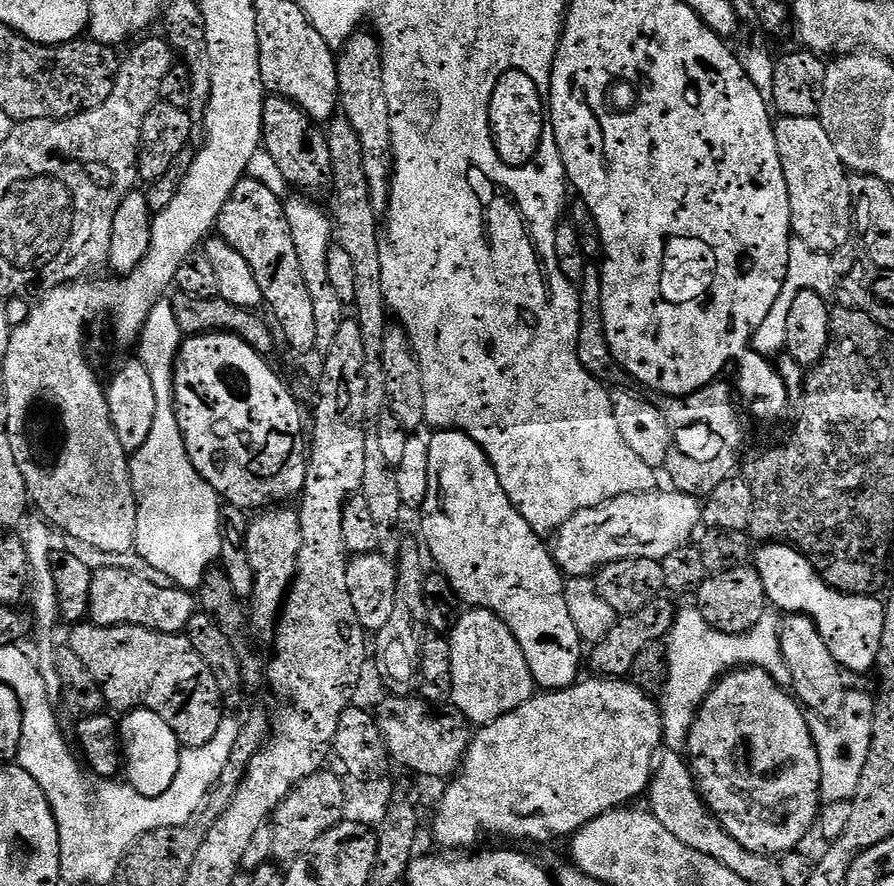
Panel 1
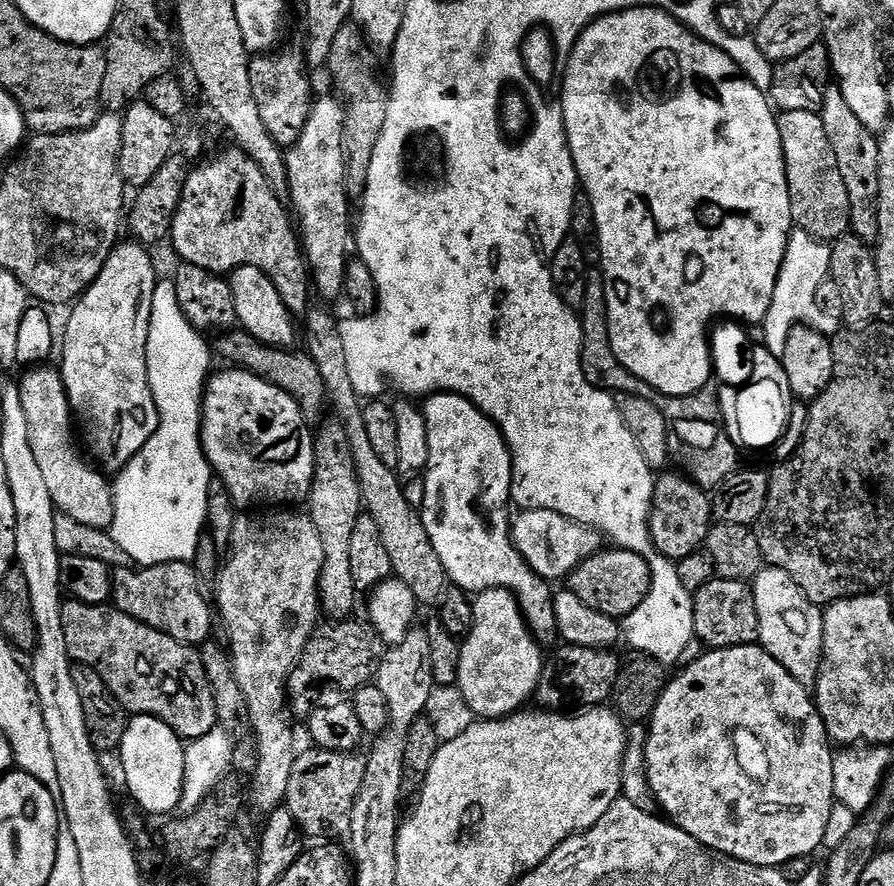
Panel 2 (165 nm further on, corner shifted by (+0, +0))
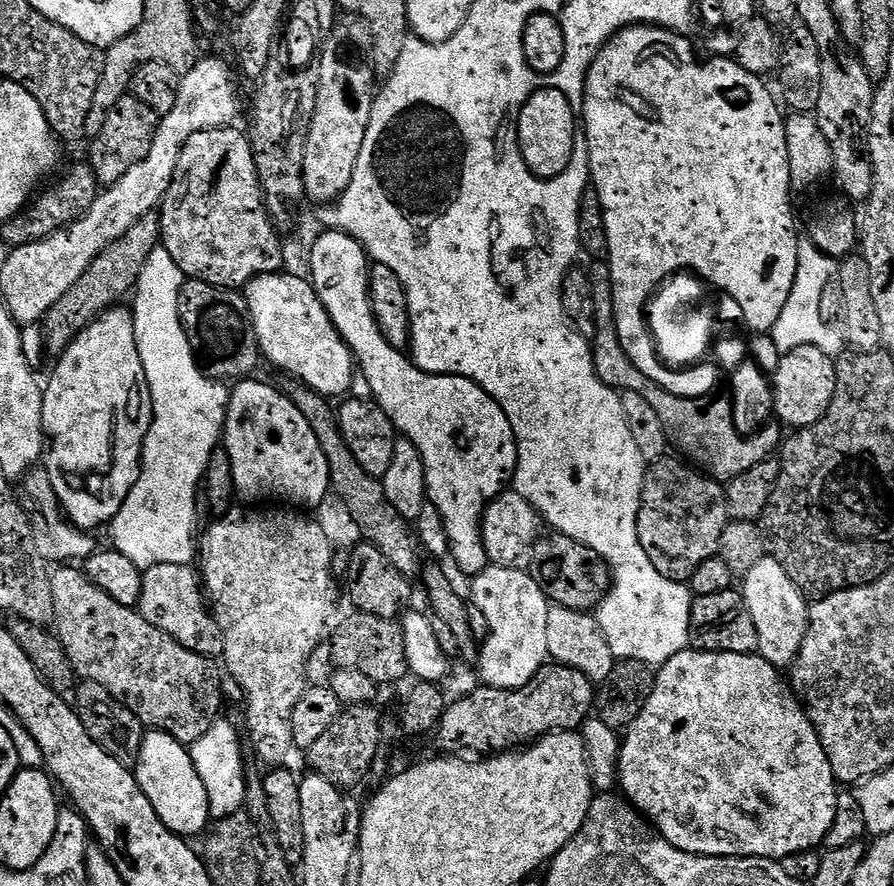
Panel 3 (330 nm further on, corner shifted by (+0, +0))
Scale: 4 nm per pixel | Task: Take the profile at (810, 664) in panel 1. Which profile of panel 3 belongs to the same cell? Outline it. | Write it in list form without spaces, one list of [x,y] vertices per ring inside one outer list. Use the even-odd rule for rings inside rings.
[[[771,558],[760,560],[754,570],[742,577],[742,584],[744,601],[750,610],[750,618],[754,618],[754,630],[758,630],[756,652],[775,668],[787,669],[796,660],[806,638],[809,601],[790,574],[786,574],[780,563]]]

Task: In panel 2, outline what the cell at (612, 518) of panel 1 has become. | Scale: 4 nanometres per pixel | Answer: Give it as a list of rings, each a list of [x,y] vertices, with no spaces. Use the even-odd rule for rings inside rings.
[[[524,510],[519,515],[510,524],[512,544],[520,551],[520,557],[527,562],[532,573],[543,580],[567,581],[578,565],[601,551],[602,536],[595,528],[585,528],[562,514],[554,514],[554,510]]]

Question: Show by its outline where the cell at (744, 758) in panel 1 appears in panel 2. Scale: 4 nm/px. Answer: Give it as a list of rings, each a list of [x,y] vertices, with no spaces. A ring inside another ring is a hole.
[[[759,643],[733,648],[714,648],[703,653],[693,664],[683,665],[684,673],[677,680],[669,679],[664,692],[658,698],[658,706],[652,711],[650,727],[647,729],[645,742],[645,766],[648,769],[648,786],[652,792],[659,811],[671,823],[677,824],[690,838],[702,842],[702,846],[715,848],[735,860],[741,860],[763,868],[780,868],[786,862],[803,856],[811,857],[812,851],[824,843],[826,821],[830,818],[830,810],[836,803],[834,794],[834,748],[828,739],[828,731],[820,711],[816,709],[815,699],[809,689],[798,681]]]

